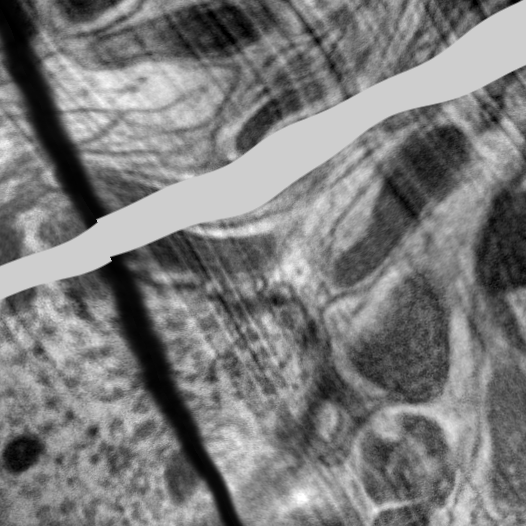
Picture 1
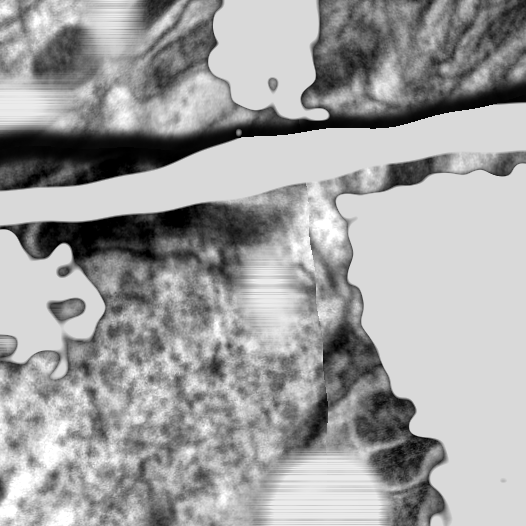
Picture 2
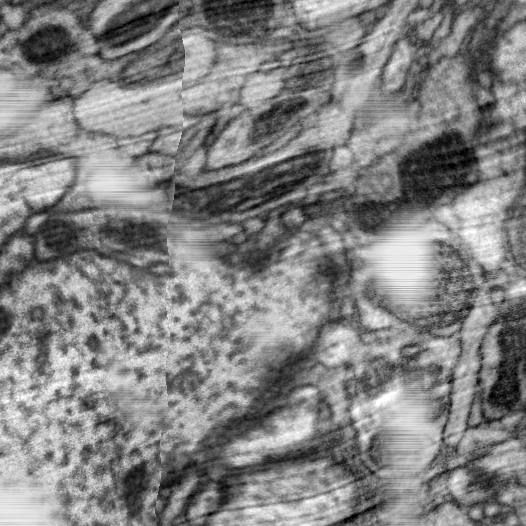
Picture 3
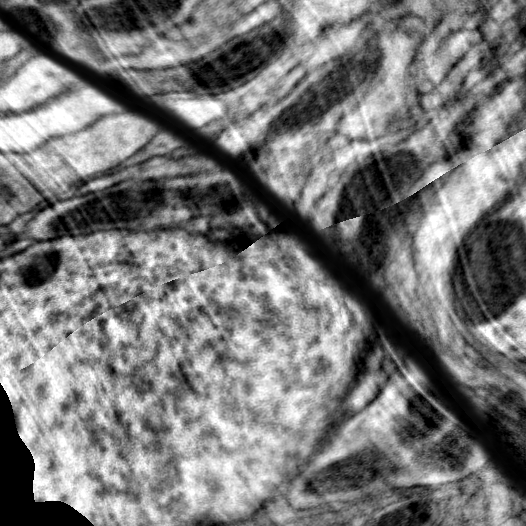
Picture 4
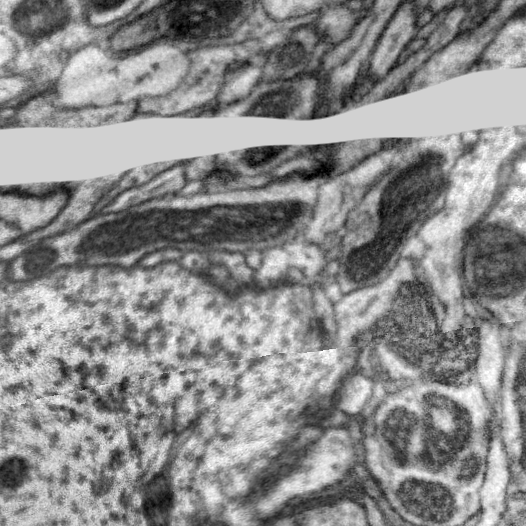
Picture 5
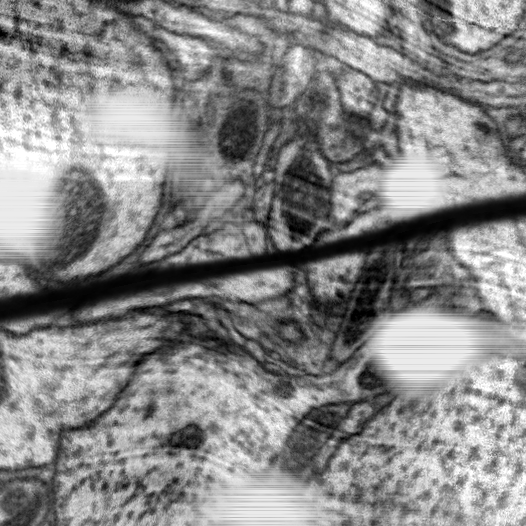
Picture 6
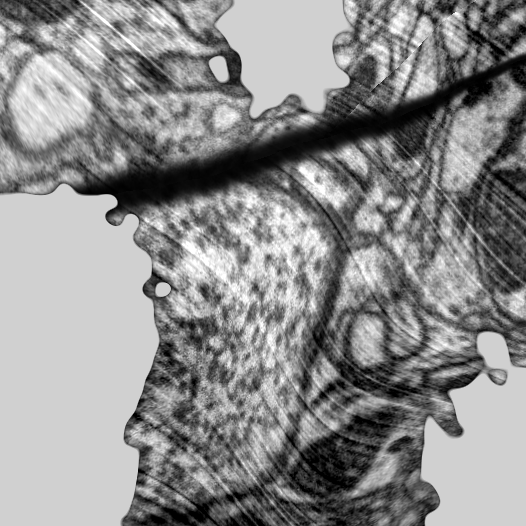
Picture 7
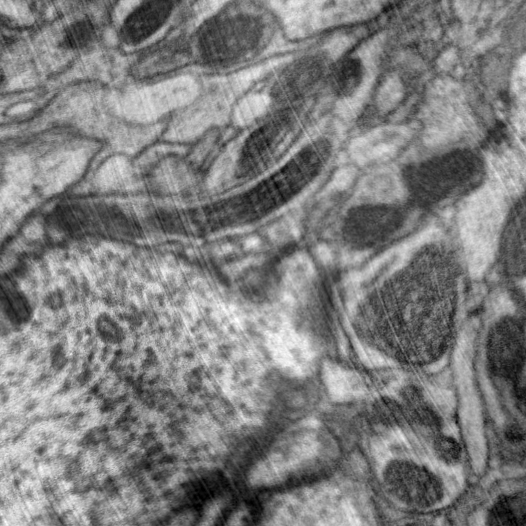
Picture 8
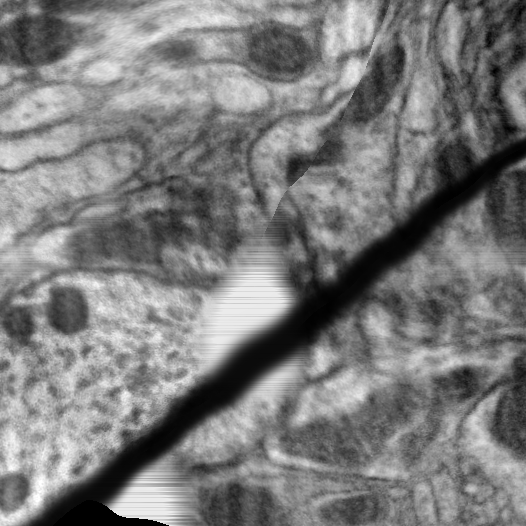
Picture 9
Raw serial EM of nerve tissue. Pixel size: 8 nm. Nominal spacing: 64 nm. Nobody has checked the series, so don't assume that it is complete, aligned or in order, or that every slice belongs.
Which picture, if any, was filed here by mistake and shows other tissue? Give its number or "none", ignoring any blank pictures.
6

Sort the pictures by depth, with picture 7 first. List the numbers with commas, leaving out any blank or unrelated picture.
7, 9, 4, 2, 1, 5, 3, 8

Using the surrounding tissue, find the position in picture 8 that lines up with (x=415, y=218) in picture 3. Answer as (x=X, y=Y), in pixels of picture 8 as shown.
(x=412, y=223)

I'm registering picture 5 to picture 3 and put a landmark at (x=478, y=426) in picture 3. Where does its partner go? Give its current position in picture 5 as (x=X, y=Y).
(x=520, y=489)

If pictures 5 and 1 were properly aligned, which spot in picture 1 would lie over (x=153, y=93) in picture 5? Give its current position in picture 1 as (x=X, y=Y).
(x=140, y=107)

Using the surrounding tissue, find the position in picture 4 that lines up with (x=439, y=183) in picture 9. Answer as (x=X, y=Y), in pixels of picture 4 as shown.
(x=345, y=195)

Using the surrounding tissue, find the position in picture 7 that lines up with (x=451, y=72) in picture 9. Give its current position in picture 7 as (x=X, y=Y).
(x=454, y=57)

